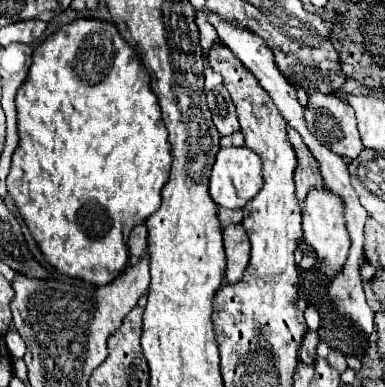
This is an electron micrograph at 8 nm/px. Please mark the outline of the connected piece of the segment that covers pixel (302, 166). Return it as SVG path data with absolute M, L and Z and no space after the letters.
M288 128L288 140L296 152L296 172L294 172L294 182L296 182L296 196L302 202L312 186L324 186L324 180L320 178L320 172L316 170L316 162L312 158L312 152L304 146L302 138L296 134L296 130Z

